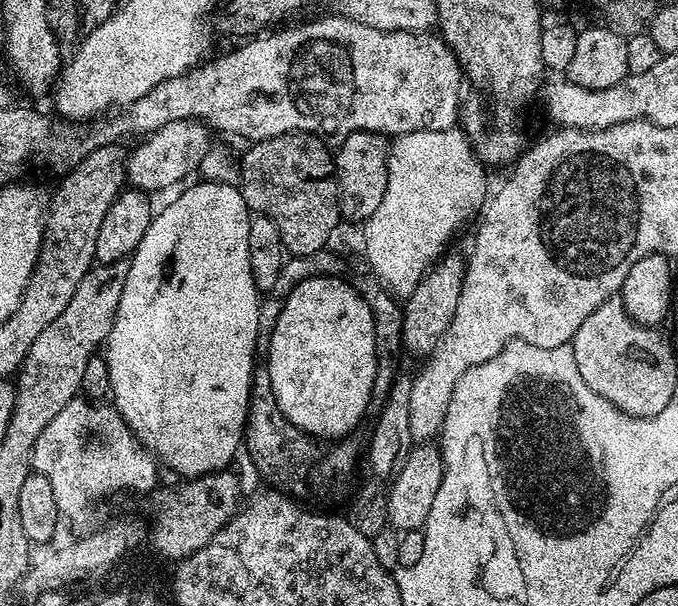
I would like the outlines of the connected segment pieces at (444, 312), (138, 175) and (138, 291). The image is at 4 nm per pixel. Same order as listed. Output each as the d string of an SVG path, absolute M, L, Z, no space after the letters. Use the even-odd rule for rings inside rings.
M446 256L435 267L424 273L420 285L413 288L407 297L408 305L403 305L403 351L405 353L413 352L416 356L424 356L423 358L431 357L439 349L454 322L454 314L458 310L458 302L462 298L466 260L464 256Z
M175 120L162 126L147 137L145 144L136 148L136 153L126 160L126 180L133 189L145 194L160 192L163 188L172 188L179 180L184 180L192 171L199 169L204 157L210 151L208 145L209 129L203 123L190 120Z
M203 182L204 184L196 184L193 188L188 188L180 197L177 198L173 204L168 204L164 209L157 211L152 217L152 224L148 227L146 232L146 238L142 240L135 252L130 257L130 263L127 265L125 277L125 288L123 290L123 300L119 306L119 312L116 315L116 322L112 327L112 332L109 334L106 341L106 352L108 348L108 354L106 354L106 361L109 368L110 386L112 387L112 393L110 395L111 402L116 403L116 408L120 411L118 414L119 419L128 425L128 428L135 434L140 443L144 445L156 458L161 465L169 464L176 472L181 472L184 476L192 476L188 478L199 478L209 474L219 473L221 470L229 467L228 463L236 456L236 451L241 451L242 437L244 434L244 425L248 423L248 402L252 399L252 381L254 379L254 373L252 373L252 356L257 355L256 339L259 336L259 318L262 313L262 307L260 307L260 300L262 300L261 293L256 291L256 283L252 277L252 267L250 266L250 222L252 216L249 213L246 202L242 198L239 187L232 182Z

